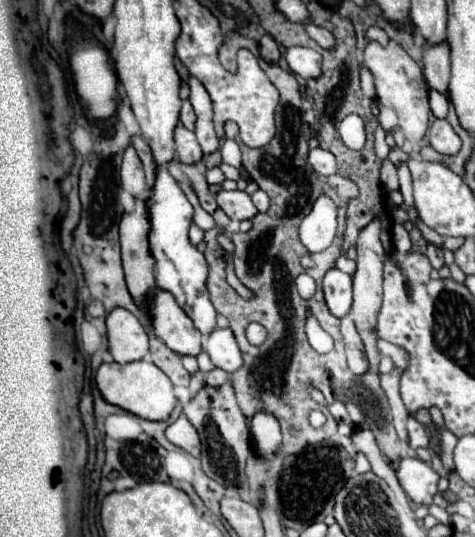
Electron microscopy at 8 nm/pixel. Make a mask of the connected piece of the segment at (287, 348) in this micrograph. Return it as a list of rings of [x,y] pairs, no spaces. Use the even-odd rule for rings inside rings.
[[[279,102],[277,106],[277,134],[275,138],[265,146],[265,154],[243,154],[243,166],[249,172],[251,180],[259,184],[263,192],[269,194],[271,206],[265,214],[257,214],[253,218],[253,228],[249,232],[237,232],[237,234],[227,234],[233,244],[233,264],[235,264],[235,274],[237,278],[253,292],[251,300],[243,300],[239,294],[229,292],[229,296],[217,296],[213,282],[207,282],[209,290],[209,300],[213,302],[215,310],[223,314],[231,330],[235,334],[235,340],[243,352],[245,364],[231,374],[231,384],[239,402],[239,408],[243,414],[253,418],[257,410],[269,410],[279,422],[281,422],[281,432],[283,432],[283,442],[281,442],[281,452],[283,454],[297,454],[309,444],[317,444],[325,438],[337,432],[337,420],[329,414],[327,406],[317,406],[305,392],[305,384],[317,384],[317,388],[327,394],[327,402],[333,404],[333,392],[331,392],[331,382],[329,382],[329,370],[325,370],[325,358],[311,348],[305,336],[305,320],[309,314],[313,314],[321,328],[329,332],[335,340],[339,340],[339,320],[329,314],[329,308],[325,306],[325,296],[321,290],[321,278],[325,276],[325,270],[331,270],[335,266],[335,260],[341,256],[341,244],[343,244],[343,230],[345,230],[345,206],[351,200],[351,196],[357,196],[357,184],[349,178],[343,178],[339,174],[331,176],[331,182],[321,178],[317,172],[307,162],[309,154],[309,136],[311,128],[305,122],[301,102]],[[295,154],[305,154],[305,164],[297,166],[297,156]],[[321,196],[331,196],[331,200],[337,204],[339,210],[339,228],[337,228],[337,238],[335,242],[319,254],[311,254],[315,266],[309,270],[309,274],[317,282],[317,292],[311,300],[299,298],[299,292],[295,288],[295,278],[305,272],[303,266],[299,264],[301,256],[307,254],[305,246],[299,240],[297,228],[301,220],[309,214],[313,202]],[[251,322],[259,322],[267,328],[267,340],[261,346],[251,346],[245,338],[245,328]],[[311,410],[321,410],[327,416],[327,424],[323,428],[313,428],[309,424],[309,412]]]

